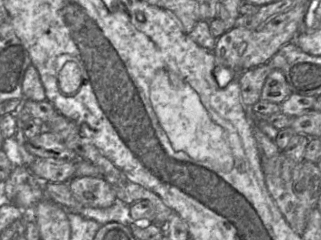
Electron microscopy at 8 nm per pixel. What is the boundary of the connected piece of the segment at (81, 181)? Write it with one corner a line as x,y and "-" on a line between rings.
73,177
67,184
74,198
85,207
108,208
116,202
114,190
102,177

